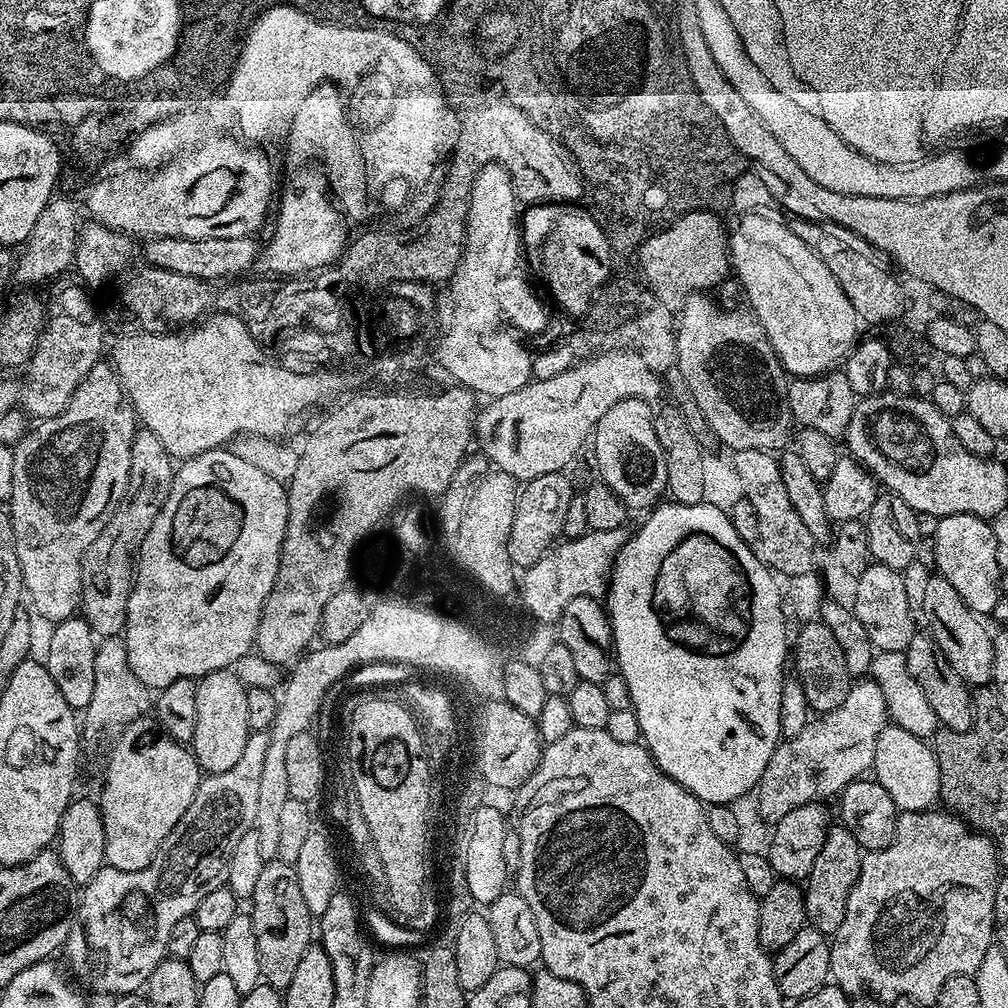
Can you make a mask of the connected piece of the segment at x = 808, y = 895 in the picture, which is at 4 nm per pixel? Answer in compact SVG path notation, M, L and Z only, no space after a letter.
M843 826L829 827L828 837L818 850L818 858L814 858L814 866L806 877L804 901L808 924L825 934L835 934L838 926L842 926L842 918L846 918L846 902L850 898L850 890L860 873L860 857L862 849L854 834Z

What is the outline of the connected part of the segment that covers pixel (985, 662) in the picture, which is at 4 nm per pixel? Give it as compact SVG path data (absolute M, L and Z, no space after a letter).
M933 574L924 584L924 608L932 615L930 635L942 650L946 662L954 666L954 674L969 686L984 686L992 679L994 666L993 633L983 624L981 617L962 602L958 590L946 582L946 578Z

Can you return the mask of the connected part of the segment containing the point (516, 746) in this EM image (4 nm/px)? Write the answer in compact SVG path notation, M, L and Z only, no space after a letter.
M489 699L484 709L480 712L480 737L475 737L474 746L481 753L481 767L484 767L485 776L488 776L492 783L503 784L506 790L519 790L526 781L534 774L534 770L540 761L542 741L536 721L531 716L522 714L522 710L514 710L504 699Z

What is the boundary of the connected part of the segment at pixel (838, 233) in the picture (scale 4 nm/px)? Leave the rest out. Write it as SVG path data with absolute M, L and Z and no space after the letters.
M796 218L791 221L794 234L818 254L826 262L830 274L842 286L846 298L850 298L850 306L854 306L857 316L861 321L877 326L883 326L895 321L893 312L900 306L900 296L896 285L900 282L895 275L892 275L879 264L877 253L871 244L867 244L861 236L856 236L836 224L829 224L818 220L805 220Z

